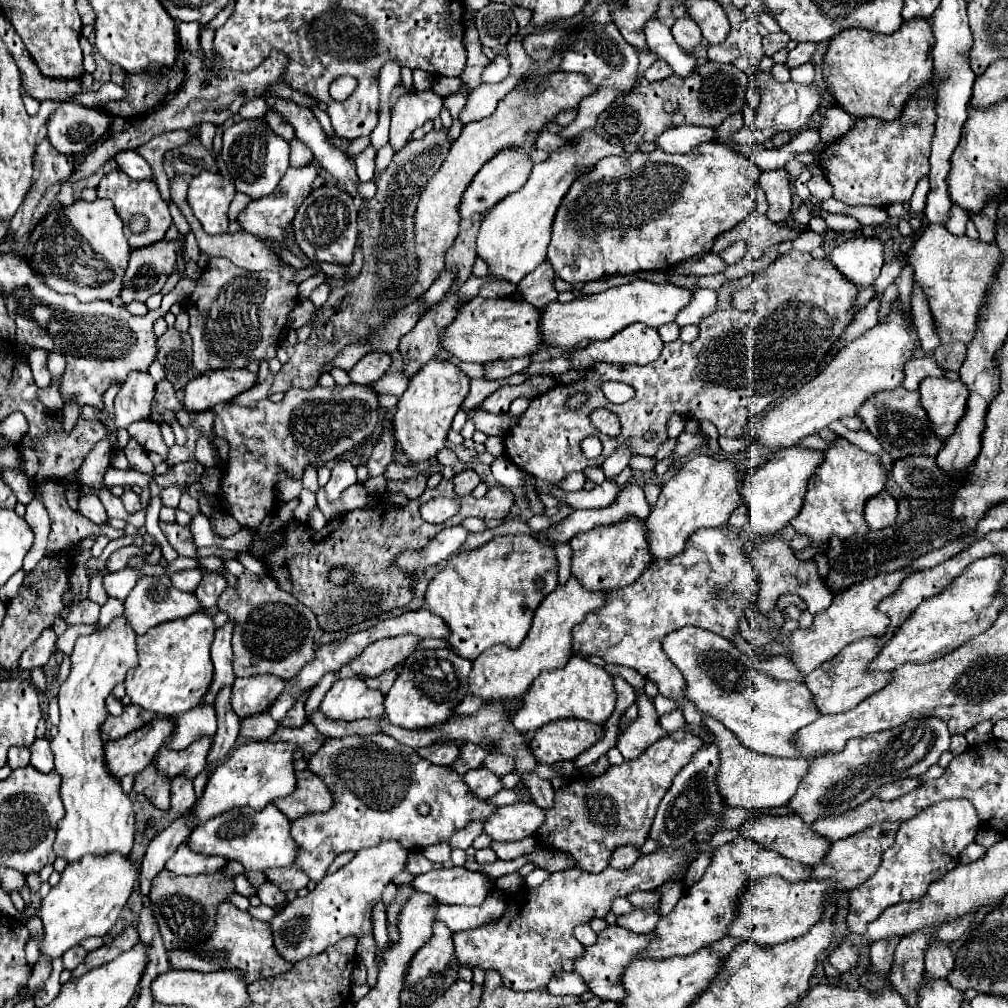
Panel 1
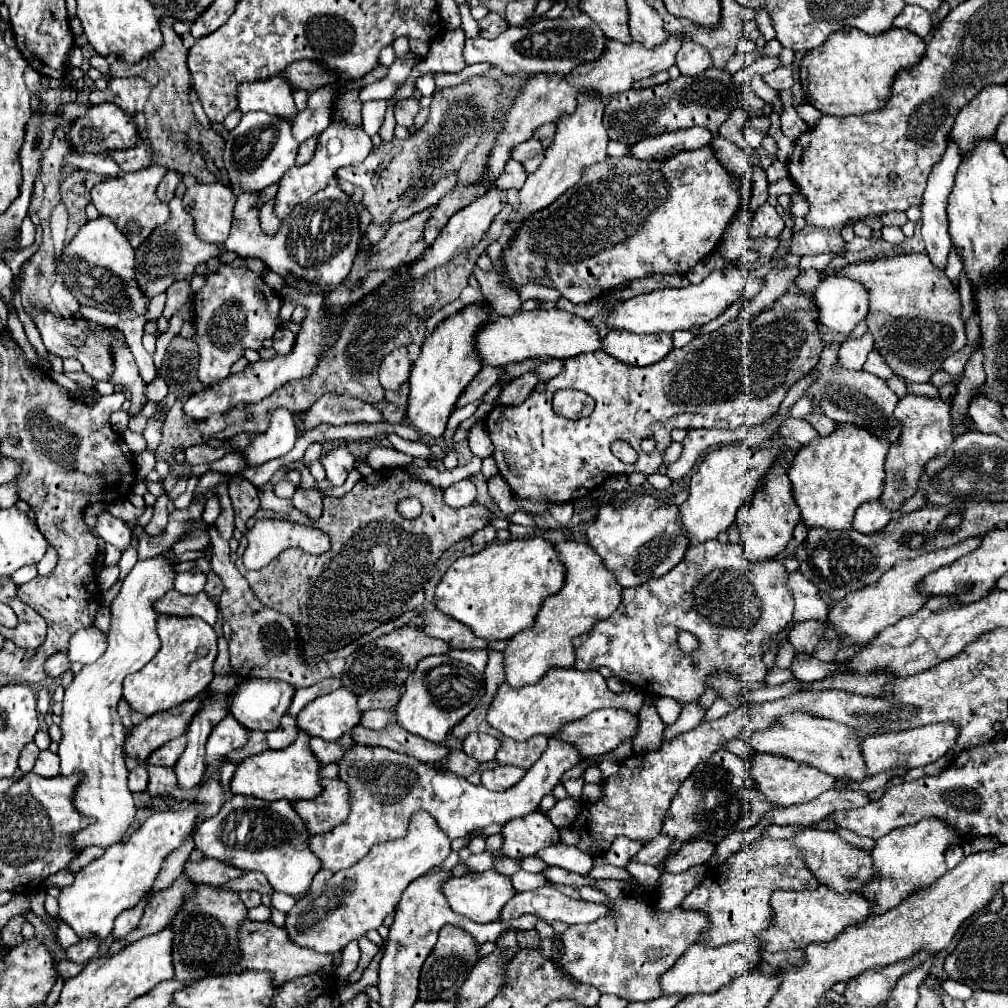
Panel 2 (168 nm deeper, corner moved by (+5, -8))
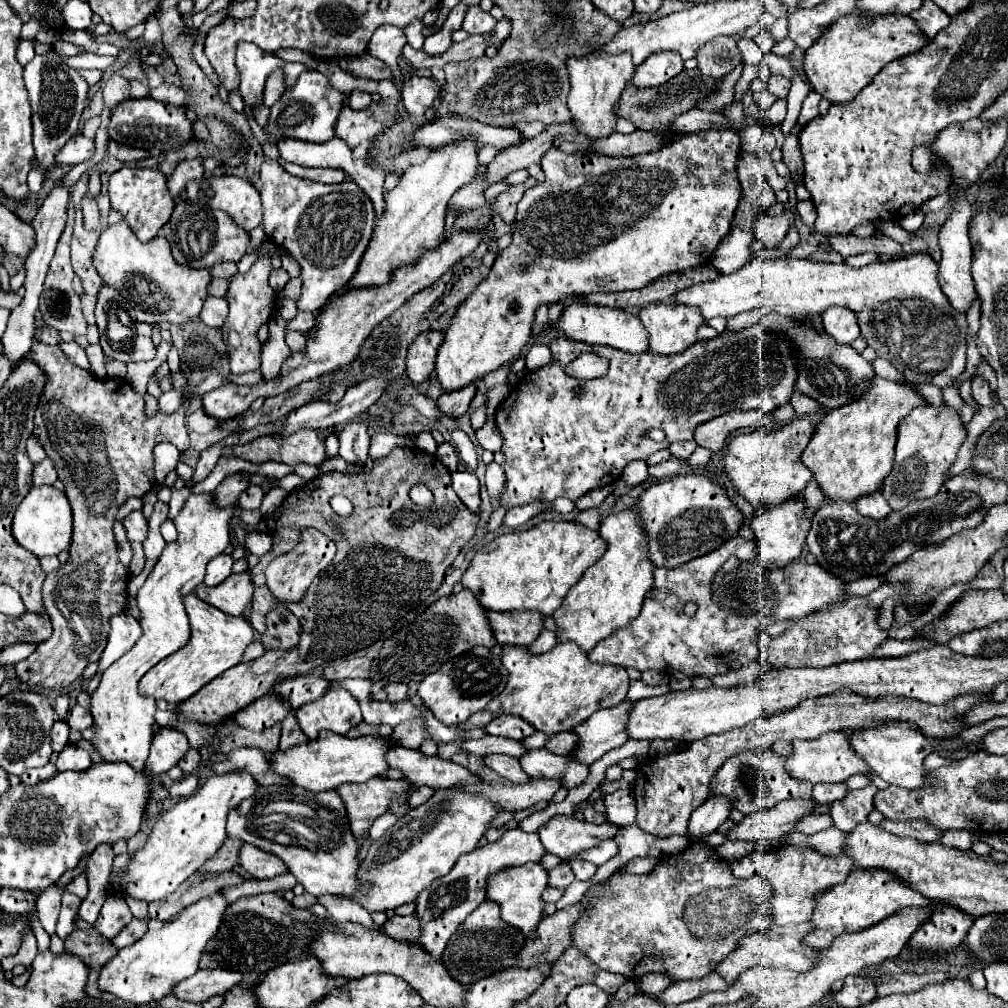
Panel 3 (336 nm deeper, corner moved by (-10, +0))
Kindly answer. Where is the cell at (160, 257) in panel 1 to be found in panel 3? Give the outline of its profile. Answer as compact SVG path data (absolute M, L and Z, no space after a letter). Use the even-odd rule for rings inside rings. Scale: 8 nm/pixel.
M184 199L174 207L174 213L170 221L162 227L162 231L164 231L164 237L170 239L174 261L196 267L196 269L212 267L224 261L238 263L250 245L250 233L244 231L240 225L236 225L232 219L228 219L224 211L216 211L216 219L214 219L212 209L190 205Z

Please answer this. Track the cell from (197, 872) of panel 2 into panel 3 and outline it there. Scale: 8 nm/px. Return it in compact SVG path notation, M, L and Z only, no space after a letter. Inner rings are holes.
M250 845L242 847L238 863L256 879L272 879L276 875L288 873L288 867L284 867L278 855L272 855L270 851L260 851L258 847Z

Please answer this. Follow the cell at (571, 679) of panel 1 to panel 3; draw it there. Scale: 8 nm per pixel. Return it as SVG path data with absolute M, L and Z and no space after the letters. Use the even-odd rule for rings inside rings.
M572 641L558 643L540 655L530 653L528 647L502 645L502 663L510 673L500 693L502 711L526 719L544 733L572 731L574 725L586 721L594 711L622 703L630 683L624 667L592 663L586 651L580 651Z

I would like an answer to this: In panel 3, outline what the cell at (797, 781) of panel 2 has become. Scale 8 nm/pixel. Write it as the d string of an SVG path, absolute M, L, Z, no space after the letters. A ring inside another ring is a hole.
M844 729L838 733L826 733L812 741L794 741L794 753L786 761L786 771L796 779L812 781L812 783L820 783L820 781L838 783L848 779L850 775L868 773L868 763L864 763L864 759L860 759L860 755L852 751L850 735L854 731L856 729Z

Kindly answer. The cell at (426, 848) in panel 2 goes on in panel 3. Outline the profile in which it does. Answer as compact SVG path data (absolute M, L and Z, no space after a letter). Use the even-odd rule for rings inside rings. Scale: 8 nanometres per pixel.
M438 789L426 803L408 811L386 833L374 841L358 871L362 883L370 881L370 889L360 889L350 899L364 905L368 911L388 911L404 903L416 901L420 891L430 887L438 877L446 875L460 855L478 847L478 841L490 829L492 819L502 811L482 793L468 789Z

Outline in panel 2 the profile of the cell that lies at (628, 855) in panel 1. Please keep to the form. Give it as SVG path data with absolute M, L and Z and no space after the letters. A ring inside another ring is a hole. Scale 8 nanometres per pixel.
M657 835L657 837L651 839L647 845L643 845L643 847L631 857L631 861L635 861L635 863L647 863L647 865L657 867L657 865L661 863L661 859L667 857L671 843L673 843L673 841L671 841L669 837Z

